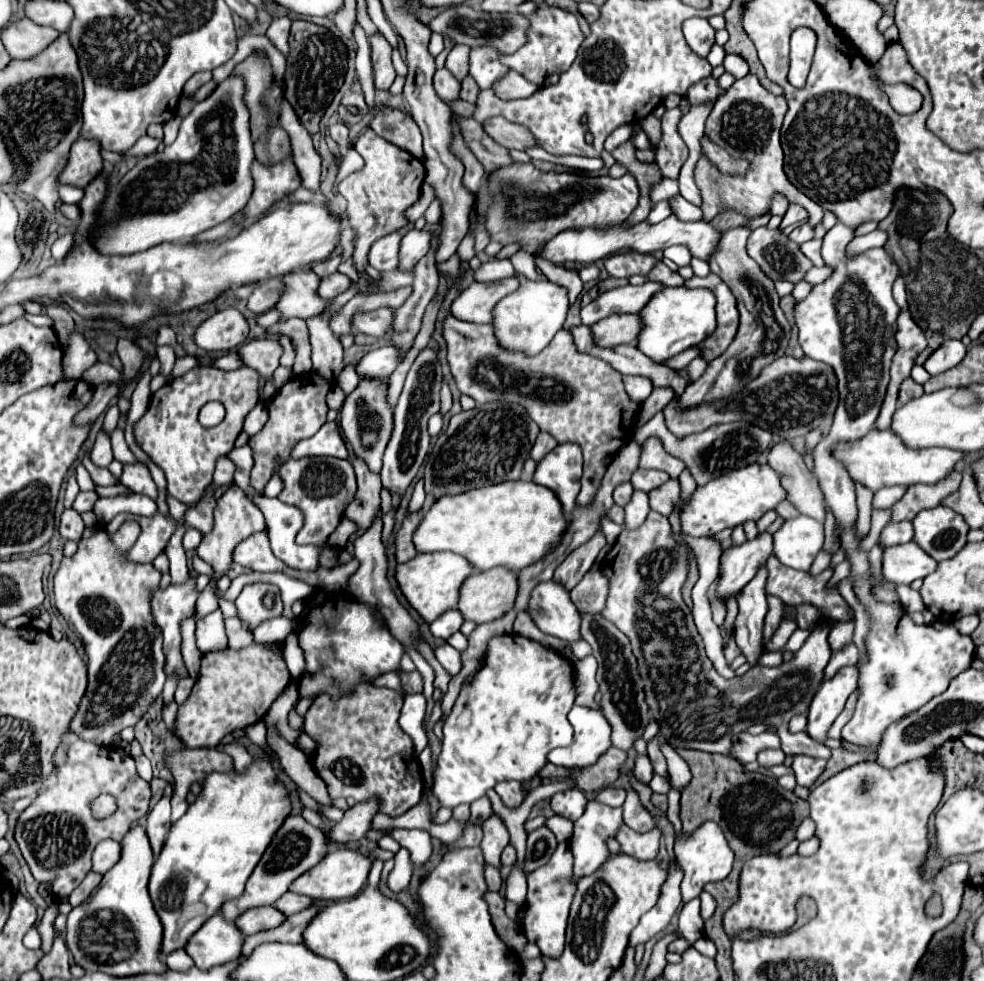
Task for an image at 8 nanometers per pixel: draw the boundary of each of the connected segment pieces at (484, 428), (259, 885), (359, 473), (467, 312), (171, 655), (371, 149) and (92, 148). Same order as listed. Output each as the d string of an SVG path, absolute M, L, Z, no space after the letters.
M504 400L486 402L468 412L452 416L448 430L438 436L434 448L428 454L424 506L414 514L406 514L396 534L396 562L406 562L418 554L412 544L412 534L422 522L424 514L442 494L460 494L472 488L500 484L504 480L518 480L538 432L538 424L526 414L526 410L522 410L522 406L508 404Z
M288 816L286 822L282 824L282 828L276 832L276 836L272 838L268 850L264 852L262 860L258 862L258 866L254 868L252 876L246 882L246 890L242 892L242 898L238 900L230 900L226 902L220 912L228 922L234 922L234 918L238 918L244 910L248 908L256 908L256 906L270 906L274 904L284 892L288 892L288 886L292 880L296 880L300 874L304 874L306 870L310 870L312 866L316 866L324 854L328 852L326 846L326 836L322 830L310 826L302 816Z
M352 456L350 458L354 470L356 470L356 478L358 478L358 492L354 496L354 500L350 502L350 506L346 508L346 518L352 520L360 530L368 528L380 508L380 474L370 472L370 468L366 466L366 462L362 462L362 458Z
M514 276L498 280L498 282L472 282L468 288L460 292L460 296L452 302L450 312L454 318L474 324L490 324L492 308L500 298L518 288L518 280Z
M194 578L178 586L168 586L166 590L156 590L152 598L154 620L164 636L164 654L166 654L166 674L178 672L180 678L188 676L186 666L180 654L180 620L190 618L198 600Z
M370 128L356 138L354 150L364 158L364 168L348 174L338 184L338 192L348 202L350 226L358 236L356 250L354 250L354 264L356 264L358 272L364 272L364 266L368 264L370 246L378 238L382 238L390 232L396 232L398 228L402 228L406 224L404 210L420 198L420 188L422 188L426 170L418 158L414 158L410 152L394 146L392 142L380 138Z
M78 138L70 150L70 158L62 170L62 176L58 176L58 182L84 188L96 178L100 170L102 170L100 144L96 140Z

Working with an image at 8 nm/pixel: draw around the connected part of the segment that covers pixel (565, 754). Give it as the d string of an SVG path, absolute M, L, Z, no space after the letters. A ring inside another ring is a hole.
M574 706L568 714L574 728L574 742L566 748L554 748L548 760L556 766L592 766L610 746L610 724L600 710Z

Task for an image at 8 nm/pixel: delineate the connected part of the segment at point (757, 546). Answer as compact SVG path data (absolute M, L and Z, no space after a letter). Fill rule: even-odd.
M766 532L740 546L724 548L720 554L720 580L716 586L716 598L726 606L726 598L738 596L770 554L772 536Z

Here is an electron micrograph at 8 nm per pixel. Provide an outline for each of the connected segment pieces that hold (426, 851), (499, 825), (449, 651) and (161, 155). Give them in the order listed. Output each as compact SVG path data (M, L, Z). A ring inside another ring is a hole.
M392 830L392 838L400 842L402 848L410 852L414 866L424 866L432 856L432 838L426 830Z
M494 814L490 816L484 824L482 824L482 830L484 830L484 838L480 842L480 848L482 848L482 854L484 854L484 860L494 866L494 868L502 868L500 864L500 854L502 850L508 846L508 830L504 826L504 822Z
M444 642L442 646L436 648L436 658L440 660L440 664L448 670L450 676L458 674L462 664L460 664L460 652L456 648L452 648L448 642Z
M230 74L206 100L194 104L194 110L182 118L174 144L166 146L164 152L154 152L142 158L118 184L114 184L106 196L106 202L102 204L98 228L92 232L94 244L98 250L102 250L102 254L134 254L160 242L190 240L244 210L254 190L254 182L250 178L254 144L250 136L250 110L246 110L244 92L244 78Z

